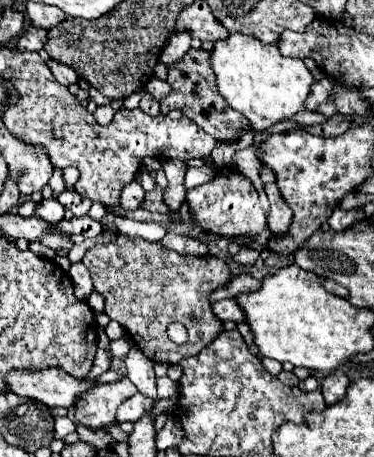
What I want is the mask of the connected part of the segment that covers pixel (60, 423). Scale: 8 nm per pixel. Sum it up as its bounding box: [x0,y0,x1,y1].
[55,417,75,439]

